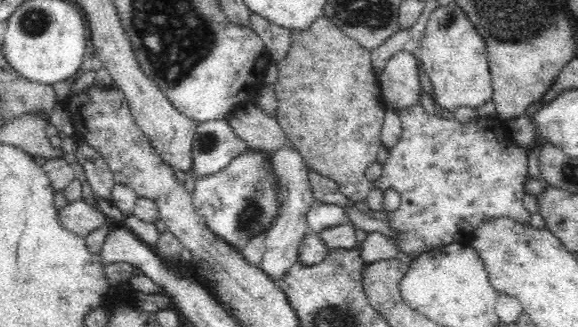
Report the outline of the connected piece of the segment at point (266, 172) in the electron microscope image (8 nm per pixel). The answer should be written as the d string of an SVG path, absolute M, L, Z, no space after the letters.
M246 150L238 154L222 172L196 180L196 190L192 194L194 208L198 216L208 222L208 230L220 238L226 246L234 250L244 250L244 246L254 236L266 236L280 216L280 178L274 168L274 160L268 152Z

